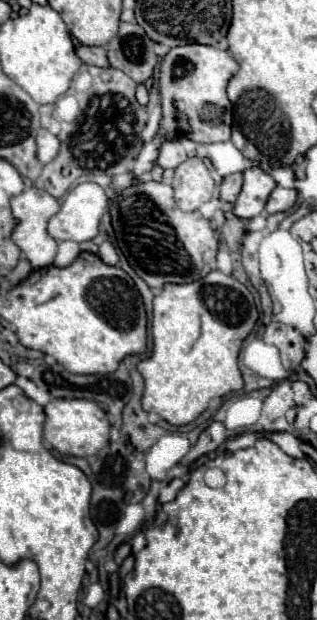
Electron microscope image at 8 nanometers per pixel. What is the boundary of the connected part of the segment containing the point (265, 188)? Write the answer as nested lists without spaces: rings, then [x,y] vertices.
[[[250,166],[242,174],[244,174],[244,186],[234,202],[234,214],[238,218],[254,218],[264,210],[266,200],[274,190],[276,182],[268,172],[264,172],[258,166]]]

